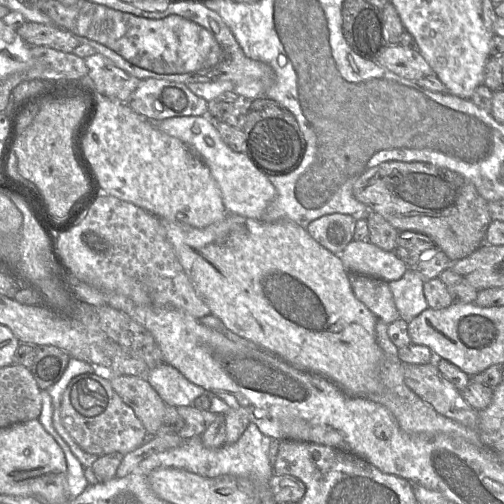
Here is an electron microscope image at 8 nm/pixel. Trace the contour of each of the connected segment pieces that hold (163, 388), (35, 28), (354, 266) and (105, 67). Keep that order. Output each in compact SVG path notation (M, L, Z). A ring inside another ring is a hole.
M165 363L153 367L146 380L169 406L192 406L197 397L209 393L187 380L176 368Z
M26 21L15 30L29 46L46 46L73 53L81 44L73 35L37 22Z
M352 241L338 256L348 273L376 277L387 282L400 279L409 268L393 251L386 251L368 241Z
M100 53L84 58L88 68L88 81L97 92L121 102L127 102L139 86L141 79L116 66Z

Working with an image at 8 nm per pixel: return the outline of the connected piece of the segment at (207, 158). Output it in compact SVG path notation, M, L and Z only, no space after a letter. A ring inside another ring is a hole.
M205 116L173 117L153 122L168 135L190 147L208 166L217 182L227 214L260 220L276 195L276 189L267 174L259 168L246 152L233 151L222 139L213 120Z

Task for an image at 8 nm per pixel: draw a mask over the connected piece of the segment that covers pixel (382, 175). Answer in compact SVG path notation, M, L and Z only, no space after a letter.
M387 161L366 171L353 186L355 198L369 206L370 211L382 215L397 230L427 235L451 261L469 256L484 242L491 217L489 202L477 191L474 184L458 172L425 162Z

